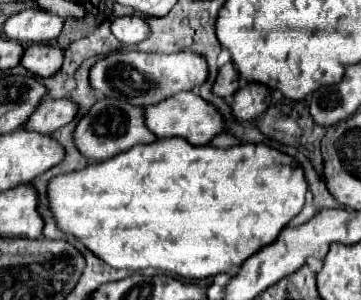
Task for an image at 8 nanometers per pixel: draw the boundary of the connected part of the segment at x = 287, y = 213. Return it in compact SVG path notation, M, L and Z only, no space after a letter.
M178 138L156 140L154 144L146 144L146 146L134 146L106 162L96 162L96 164L86 166L84 170L56 176L48 184L48 200L50 200L50 208L54 212L58 228L78 236L86 244L86 248L90 248L106 264L114 268L134 268L134 270L160 268L160 270L170 270L174 274L180 274L184 278L208 278L220 272L228 272L232 266L244 264L254 252L260 252L264 246L272 244L282 232L282 228L288 226L288 222L300 214L306 202L306 192L308 192L308 182L304 178L304 170L298 166L294 158L290 158L288 154L282 154L276 148L270 148L266 144L240 144L232 148L214 148L214 146L198 148Z

